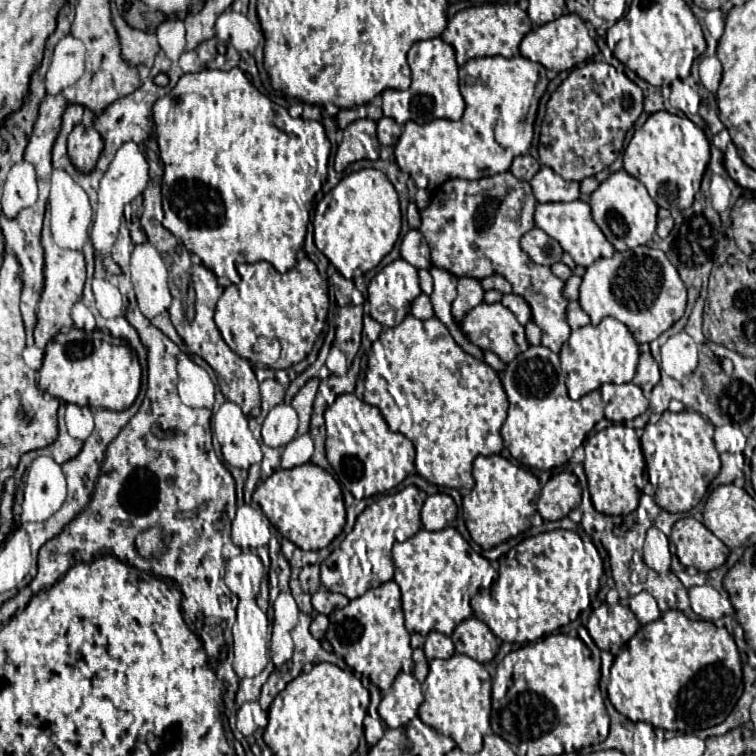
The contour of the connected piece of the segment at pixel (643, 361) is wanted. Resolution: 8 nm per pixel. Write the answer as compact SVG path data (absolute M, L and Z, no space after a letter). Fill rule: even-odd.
M641 353L639 367L637 367L637 373L635 373L633 383L639 385L643 389L643 393L649 397L651 389L659 383L659 379L661 379L661 375L659 375L657 361L651 357L651 353Z

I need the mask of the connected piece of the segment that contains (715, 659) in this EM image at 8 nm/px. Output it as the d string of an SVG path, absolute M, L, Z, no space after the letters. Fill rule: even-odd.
M671 609L663 613L657 621L641 627L631 641L621 649L611 667L611 681L607 685L607 695L613 707L631 719L633 723L645 721L653 727L695 733L699 729L715 727L725 721L731 713L731 703L743 693L741 657L731 635L725 627L717 627L711 621L689 619L681 611Z

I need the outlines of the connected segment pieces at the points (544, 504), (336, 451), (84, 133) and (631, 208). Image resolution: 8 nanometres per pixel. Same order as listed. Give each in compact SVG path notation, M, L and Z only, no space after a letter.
M555 473L541 491L537 501L539 513L545 521L557 521L569 515L571 509L577 509L581 501L581 487L573 473Z
M339 395L325 411L327 425L327 459L337 481L353 493L355 499L373 497L397 487L409 473L415 471L413 443L387 427L379 409L367 405L355 395Z
M75 125L71 135L69 135L69 159L71 163L83 171L83 173L89 173L99 155L103 151L103 137L99 137L99 131L93 127L93 125Z
M625 171L611 173L607 181L599 185L599 189L591 195L591 213L599 229L605 233L605 237L611 241L611 245L617 251L627 251L639 245L645 245L653 239L657 229L657 205L649 197L645 185L631 177Z

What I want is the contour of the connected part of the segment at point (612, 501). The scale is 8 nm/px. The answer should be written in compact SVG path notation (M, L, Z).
M611 425L584 443L585 460L583 467L589 493L595 509L605 515L629 515L639 505L641 489L648 483L646 464L641 453L640 438L633 427L627 425Z

